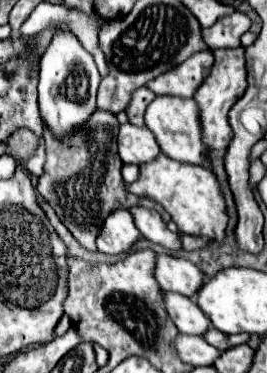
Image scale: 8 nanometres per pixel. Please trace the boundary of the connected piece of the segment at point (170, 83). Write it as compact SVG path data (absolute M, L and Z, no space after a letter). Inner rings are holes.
M209 49L199 51L191 55L187 61L183 61L181 65L177 65L175 69L171 69L169 73L163 73L161 77L149 81L147 87L155 95L173 95L173 97L189 99L193 97L195 89L205 81L207 73L211 71L213 59L215 57Z

